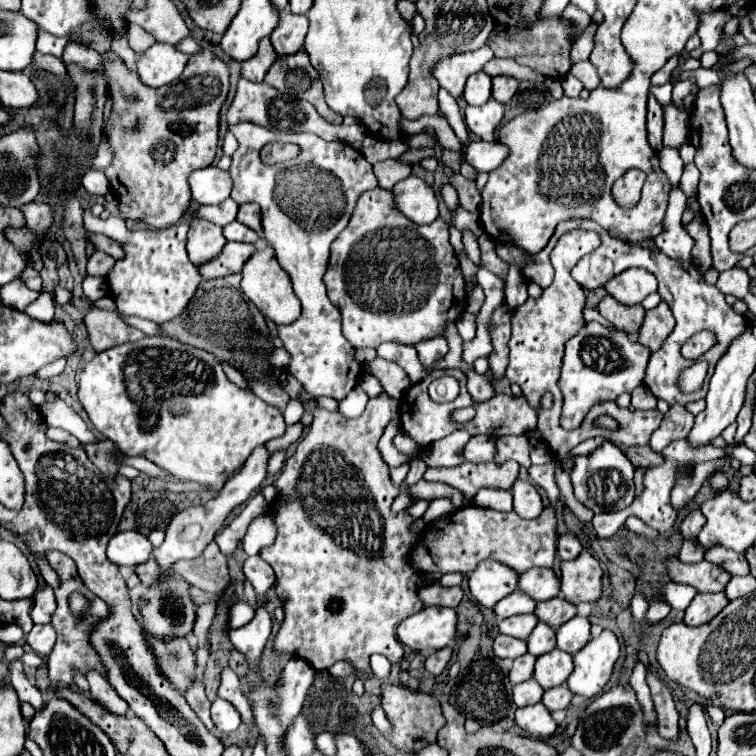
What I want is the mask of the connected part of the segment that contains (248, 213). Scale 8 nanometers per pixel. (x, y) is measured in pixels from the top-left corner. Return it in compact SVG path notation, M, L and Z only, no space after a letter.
M240 204L238 208L238 222L250 226L252 230L256 230L258 234L262 234L262 224L260 224L260 206L258 204Z

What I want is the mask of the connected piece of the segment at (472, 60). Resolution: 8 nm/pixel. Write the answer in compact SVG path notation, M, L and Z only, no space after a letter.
M482 46L480 50L474 50L474 52L466 52L466 54L442 56L434 64L432 76L440 82L442 88L446 88L448 92L452 92L452 96L458 98L464 92L466 78L470 74L478 72L492 58L494 58L494 52L486 46Z

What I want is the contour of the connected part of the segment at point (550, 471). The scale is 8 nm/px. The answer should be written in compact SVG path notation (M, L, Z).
M555 462L544 465L531 465L528 473L534 483L543 488L551 503L542 510L538 518L524 520L516 516L516 512L496 512L492 508L480 508L468 504L464 508L454 510L452 514L438 518L426 524L418 542L412 546L408 560L410 566L420 574L424 584L436 584L440 576L448 572L458 572L468 576L480 560L496 560L504 566L510 566L518 574L530 568L552 568L556 556L556 540L558 540L558 520L556 520L556 502L560 490L555 481Z

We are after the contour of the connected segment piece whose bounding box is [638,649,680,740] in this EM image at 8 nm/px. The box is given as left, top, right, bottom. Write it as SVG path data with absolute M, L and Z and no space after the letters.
M640 649L638 651L639 660L646 662L647 682L650 684L650 692L652 692L652 702L654 702L654 710L658 716L658 732L664 738L676 738L678 736L678 712L672 700L670 690L664 686L664 682L660 682L652 672L650 672L649 658L647 653Z

